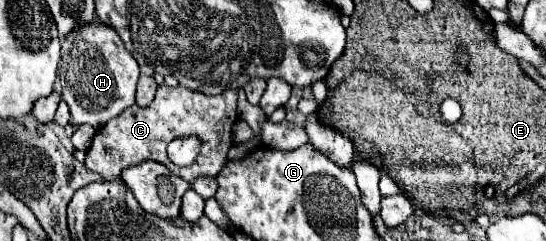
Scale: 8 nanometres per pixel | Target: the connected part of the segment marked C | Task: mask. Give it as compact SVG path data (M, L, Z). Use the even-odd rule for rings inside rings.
M160 85L156 91L154 101L148 107L132 105L120 113L120 117L114 117L104 127L100 127L92 139L90 149L86 151L84 165L90 171L100 173L106 181L116 181L120 177L120 171L130 165L138 165L146 159L158 161L170 169L172 175L192 183L198 177L216 177L220 169L228 163L228 149L232 147L230 131L232 125L238 121L238 91L226 89L220 95L208 97L204 93L190 91L182 85L168 87ZM182 135L196 135L202 139L202 151L194 165L190 167L176 167L168 155L166 145Z

